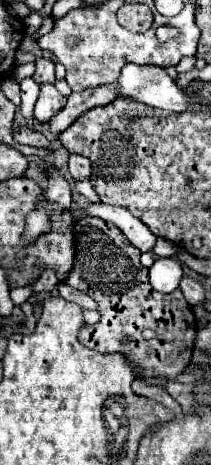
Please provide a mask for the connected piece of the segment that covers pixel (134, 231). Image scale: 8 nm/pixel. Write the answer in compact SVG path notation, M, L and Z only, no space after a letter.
M89 205L87 209L89 215L97 215L101 219L109 219L113 225L117 225L123 235L129 239L131 245L135 245L141 251L151 251L155 247L157 237L149 231L149 227L145 223L141 223L139 219L135 219L127 209L123 207L115 207L115 205Z

